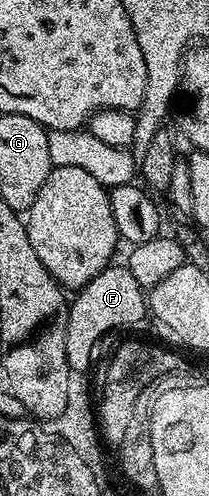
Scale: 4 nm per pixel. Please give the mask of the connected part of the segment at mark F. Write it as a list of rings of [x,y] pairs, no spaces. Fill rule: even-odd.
[[[109,264],[98,276],[86,283],[81,290],[75,291],[68,307],[66,320],[66,360],[70,370],[89,369],[92,362],[92,349],[99,344],[100,338],[111,330],[120,330],[123,326],[136,326],[149,313],[146,291],[130,276],[127,265]],[[76,298],[76,299],[74,299]]]

